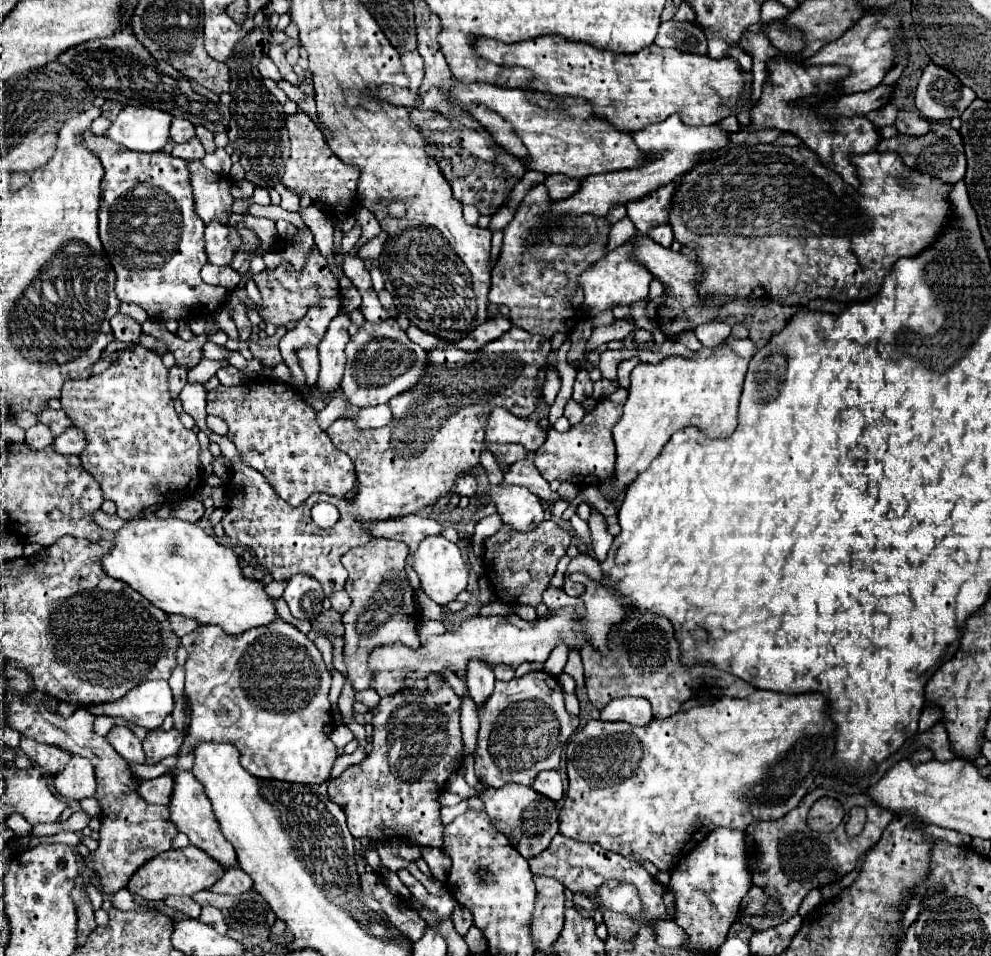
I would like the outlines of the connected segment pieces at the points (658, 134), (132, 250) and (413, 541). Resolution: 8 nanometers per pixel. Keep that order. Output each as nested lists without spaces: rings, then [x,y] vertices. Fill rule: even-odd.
[[[671,115],[663,123],[655,123],[653,127],[647,127],[643,131],[633,133],[633,139],[635,139],[635,143],[639,145],[641,151],[653,153],[653,155],[659,155],[659,157],[647,161],[639,169],[603,173],[599,177],[583,179],[579,193],[575,193],[573,197],[569,197],[565,201],[555,201],[551,211],[553,213],[571,213],[571,215],[591,213],[595,217],[605,217],[607,211],[615,203],[627,203],[627,201],[635,201],[635,199],[649,195],[651,191],[659,189],[661,185],[673,181],[677,175],[683,175],[685,171],[689,171],[699,161],[699,157],[727,145],[727,133],[721,131],[717,125],[713,125],[713,127],[711,125],[709,127],[687,127],[679,121],[677,115]]]
[[[91,129],[83,133],[83,145],[99,157],[105,167],[103,177],[103,193],[101,193],[101,207],[99,207],[99,237],[103,241],[103,249],[111,259],[111,265],[117,273],[115,293],[119,301],[135,303],[143,307],[149,319],[163,319],[163,321],[193,321],[193,319],[207,319],[227,301],[229,291],[221,289],[219,285],[207,285],[199,271],[207,263],[203,231],[205,223],[195,213],[193,207],[193,191],[189,183],[189,169],[187,161],[175,159],[169,153],[137,153],[129,151],[109,137],[93,135]]]
[[[405,515],[405,517],[393,517],[387,521],[373,521],[373,523],[365,523],[363,525],[365,531],[371,537],[385,537],[385,539],[395,539],[395,541],[403,541],[409,545],[409,555],[406,559],[405,571],[409,583],[417,589],[419,587],[419,577],[413,569],[413,553],[417,549],[417,545],[429,537],[429,535],[439,535],[443,531],[443,525],[433,521],[433,519],[425,519],[419,515]]]

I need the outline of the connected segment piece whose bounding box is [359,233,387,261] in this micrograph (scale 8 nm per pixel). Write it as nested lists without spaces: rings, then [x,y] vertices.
[[[381,233],[379,237],[375,237],[375,239],[371,239],[369,243],[365,243],[363,249],[361,249],[361,253],[359,253],[359,257],[365,259],[365,261],[373,261],[373,259],[377,259],[379,253],[381,253],[381,249],[383,249],[385,239],[387,239],[387,235]]]

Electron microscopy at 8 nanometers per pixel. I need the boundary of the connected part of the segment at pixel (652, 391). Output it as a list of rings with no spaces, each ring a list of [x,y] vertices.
[[[729,337],[723,345],[697,351],[695,359],[677,355],[659,365],[637,365],[631,371],[625,413],[613,427],[617,447],[615,481],[611,481],[613,501],[651,465],[675,431],[695,427],[709,439],[725,439],[735,431],[743,379],[755,351],[753,341]]]

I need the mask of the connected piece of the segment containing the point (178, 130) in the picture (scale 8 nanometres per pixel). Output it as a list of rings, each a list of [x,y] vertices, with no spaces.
[[[173,119],[173,123],[171,123],[171,139],[175,143],[185,143],[185,141],[189,141],[193,137],[195,137],[193,123],[189,123],[185,119]]]

